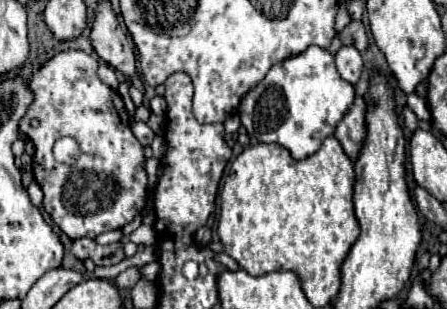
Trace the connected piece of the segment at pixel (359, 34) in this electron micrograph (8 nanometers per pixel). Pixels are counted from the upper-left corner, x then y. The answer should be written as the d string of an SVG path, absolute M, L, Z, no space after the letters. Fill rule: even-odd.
M350 21L340 31L340 41L342 41L342 45L352 45L358 51L368 49L368 35L366 35L366 27L362 25L362 21Z

